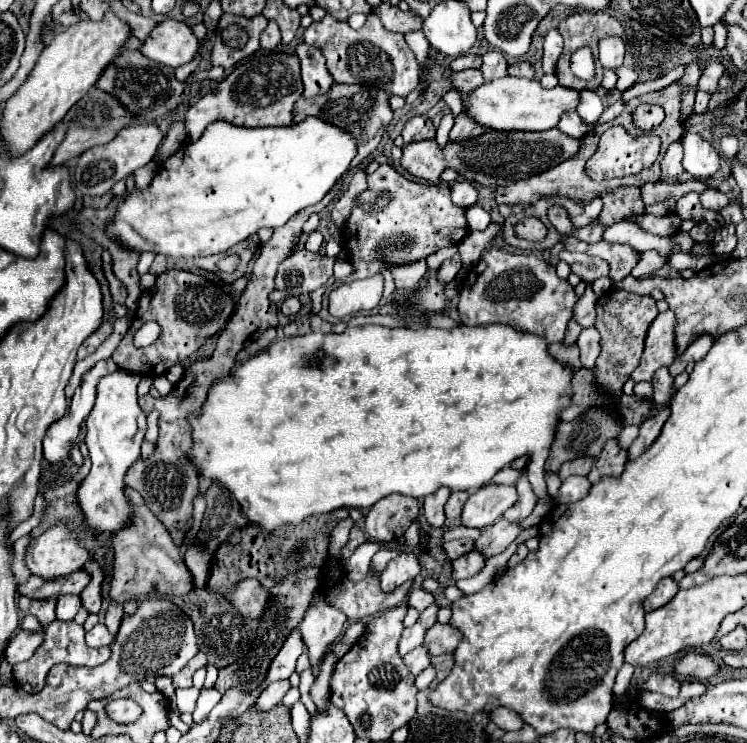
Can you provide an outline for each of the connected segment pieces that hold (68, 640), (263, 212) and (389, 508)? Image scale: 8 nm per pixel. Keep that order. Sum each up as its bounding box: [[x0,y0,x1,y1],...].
[[14,621,110,693],[104,117,356,257],[364,495,418,543]]

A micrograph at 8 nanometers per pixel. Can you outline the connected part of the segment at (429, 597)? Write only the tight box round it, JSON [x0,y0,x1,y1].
[408,589,434,613]

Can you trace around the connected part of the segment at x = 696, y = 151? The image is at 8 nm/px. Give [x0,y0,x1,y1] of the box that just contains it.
[682,133,720,179]

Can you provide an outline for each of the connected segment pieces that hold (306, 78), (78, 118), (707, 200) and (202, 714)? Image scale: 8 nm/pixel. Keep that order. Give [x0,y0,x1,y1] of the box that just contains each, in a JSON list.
[[296,43,334,99],[50,87,132,167],[700,189,730,211],[192,689,222,723]]

